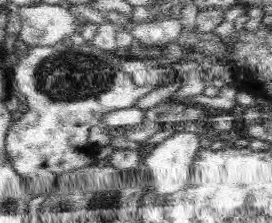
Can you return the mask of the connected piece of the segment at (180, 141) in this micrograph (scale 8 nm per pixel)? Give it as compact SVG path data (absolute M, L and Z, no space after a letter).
M179 131L147 148L143 161L151 173L153 193L166 197L187 186L200 139L197 133Z

